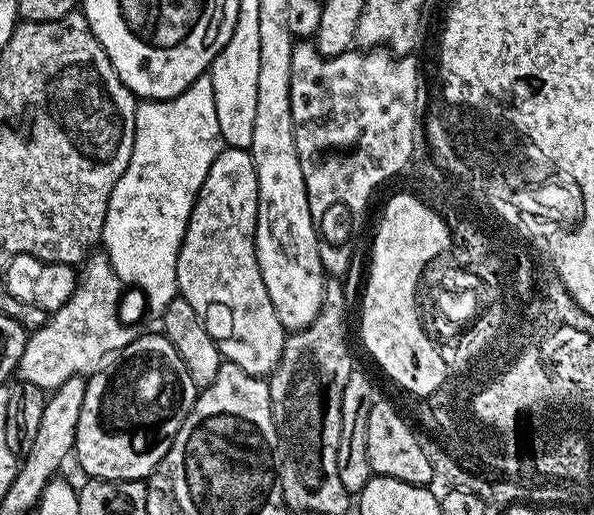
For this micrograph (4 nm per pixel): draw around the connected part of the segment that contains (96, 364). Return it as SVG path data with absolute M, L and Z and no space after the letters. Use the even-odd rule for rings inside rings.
M105 252L91 253L78 274L78 285L60 309L46 319L46 325L27 337L24 356L18 361L17 377L38 386L43 392L54 390L64 380L89 376L101 370L107 361L136 337L136 330L118 319L118 301L124 284L110 267Z

